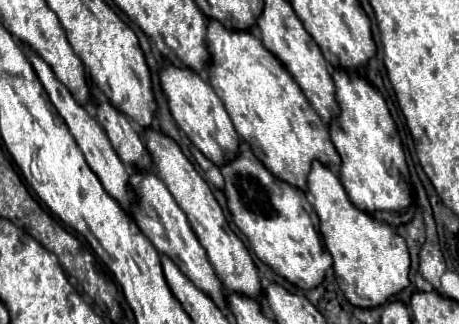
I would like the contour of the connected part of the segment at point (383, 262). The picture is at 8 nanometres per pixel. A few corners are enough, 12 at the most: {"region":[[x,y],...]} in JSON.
{"region":[[320,160],[308,192],[350,304],[408,286],[410,256],[390,224],[356,208]]}

